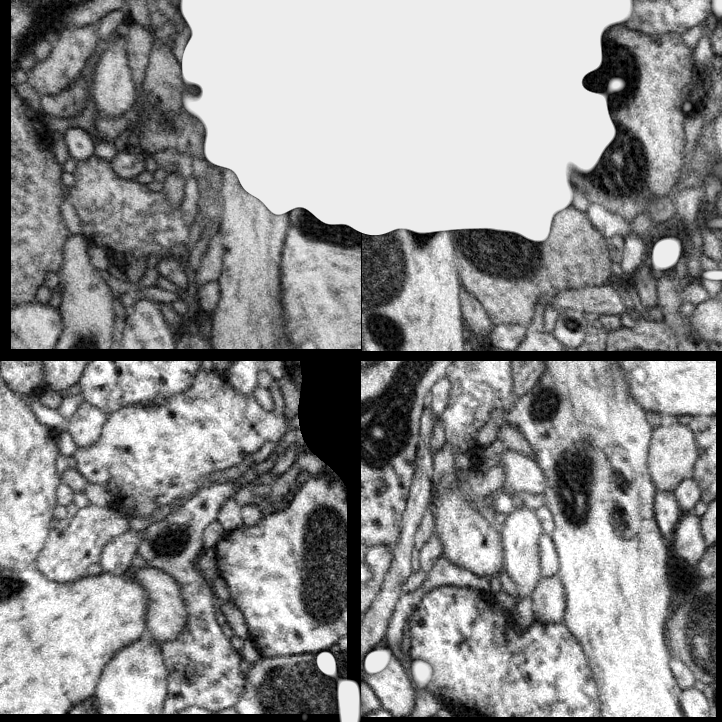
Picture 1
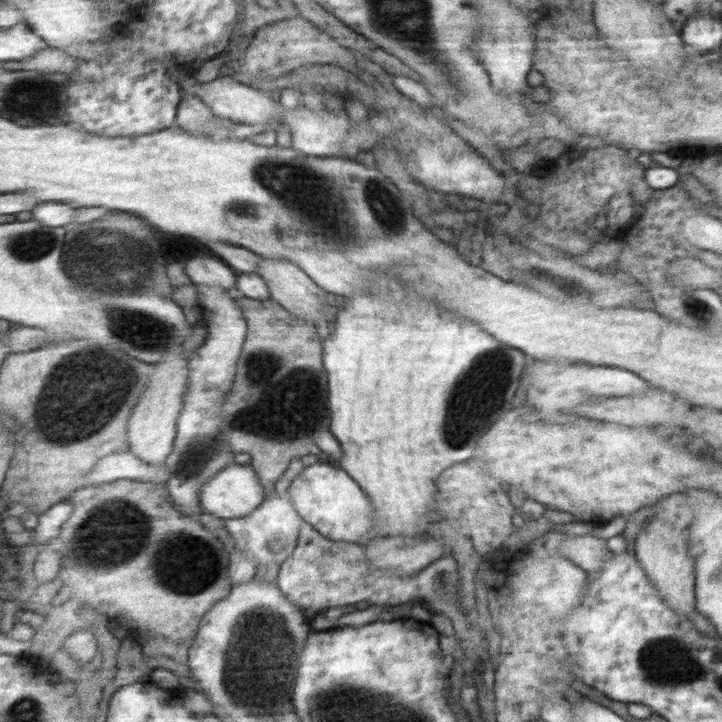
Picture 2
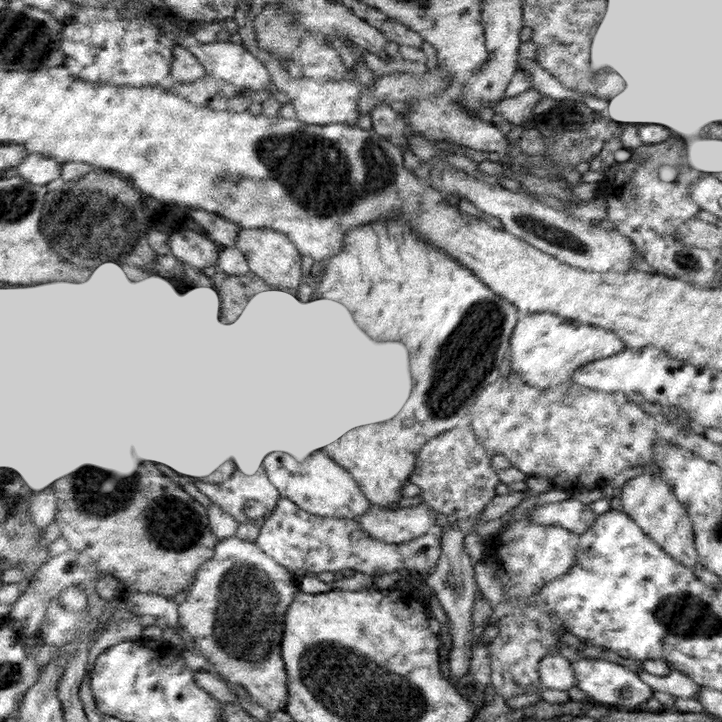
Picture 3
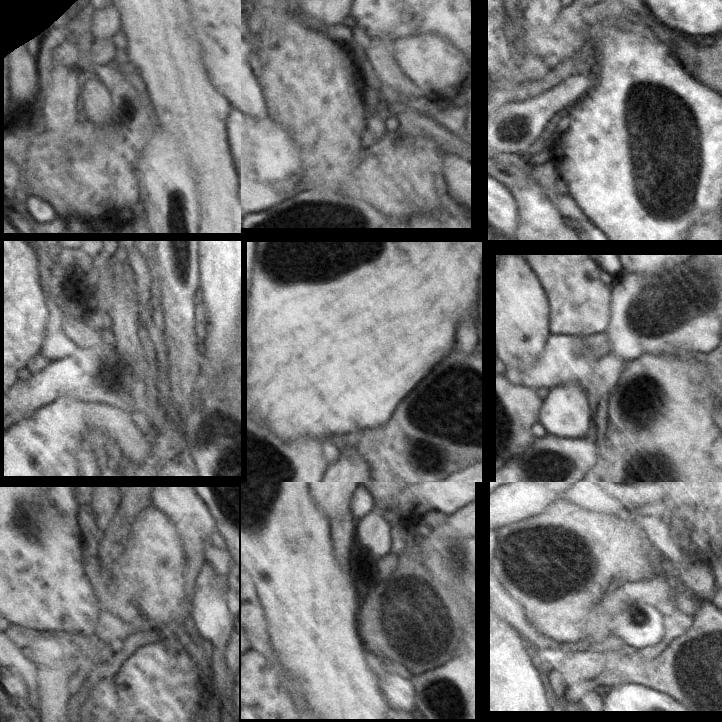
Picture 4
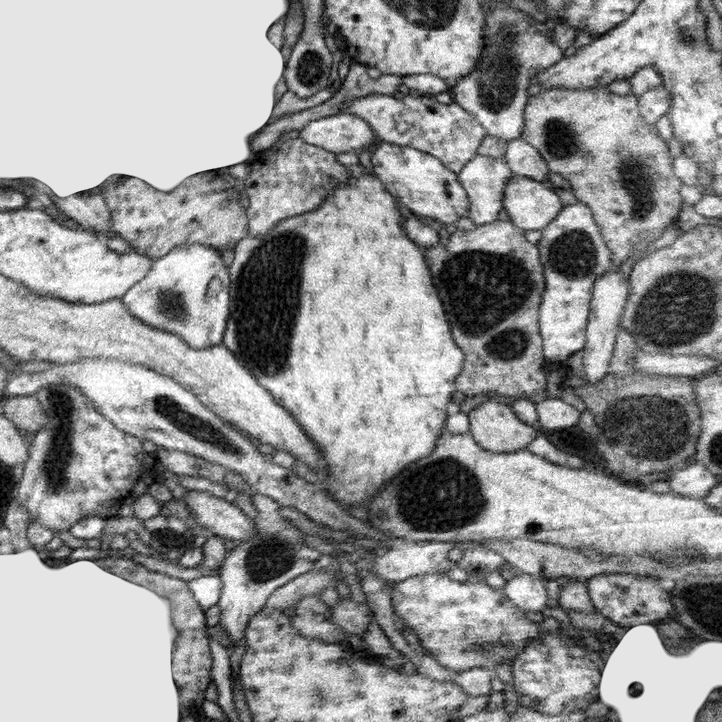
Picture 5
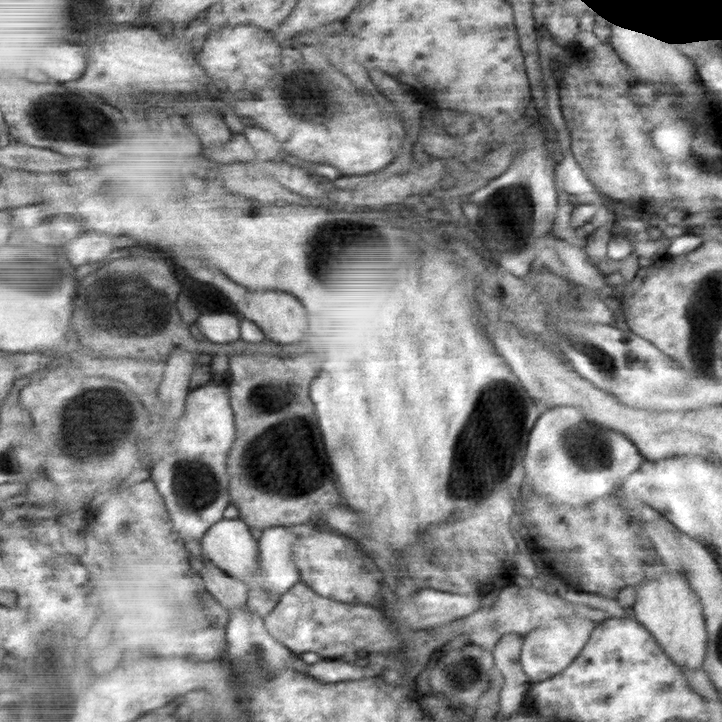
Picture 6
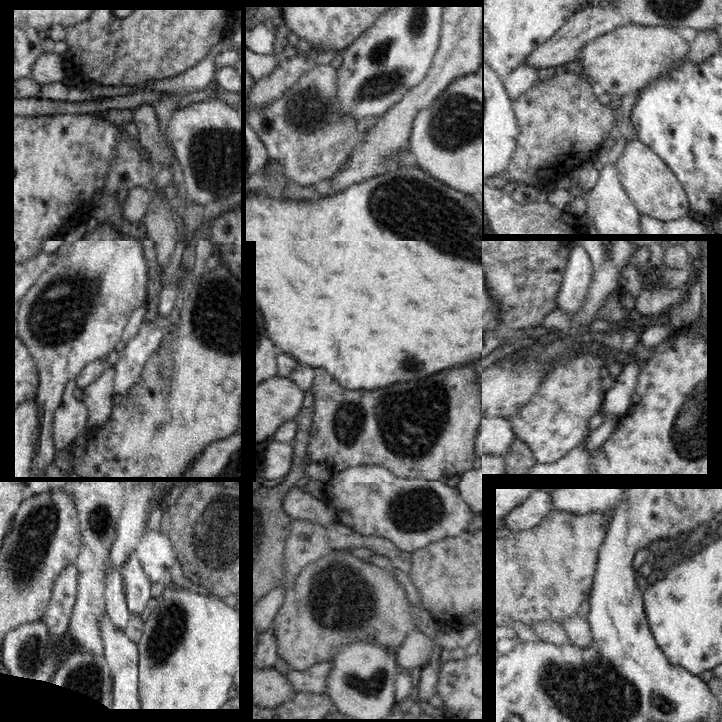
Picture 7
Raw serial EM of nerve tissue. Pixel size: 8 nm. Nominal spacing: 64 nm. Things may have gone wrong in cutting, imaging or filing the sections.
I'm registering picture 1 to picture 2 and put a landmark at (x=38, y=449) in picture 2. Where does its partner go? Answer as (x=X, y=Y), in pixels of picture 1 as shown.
(x=549, y=262)

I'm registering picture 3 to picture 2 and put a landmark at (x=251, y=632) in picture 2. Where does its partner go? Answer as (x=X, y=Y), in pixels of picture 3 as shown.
(x=241, y=590)

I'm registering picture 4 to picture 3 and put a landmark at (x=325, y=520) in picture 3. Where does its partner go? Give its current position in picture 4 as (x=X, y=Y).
(x=545, y=285)

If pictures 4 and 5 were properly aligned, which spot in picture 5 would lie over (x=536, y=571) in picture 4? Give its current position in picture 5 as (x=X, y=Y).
(x=678, y=320)

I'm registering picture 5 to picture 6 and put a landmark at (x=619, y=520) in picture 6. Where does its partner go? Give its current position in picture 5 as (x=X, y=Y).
(x=146, y=233)

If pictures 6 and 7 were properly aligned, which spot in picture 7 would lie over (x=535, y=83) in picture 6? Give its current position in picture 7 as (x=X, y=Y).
(x=93, y=107)

